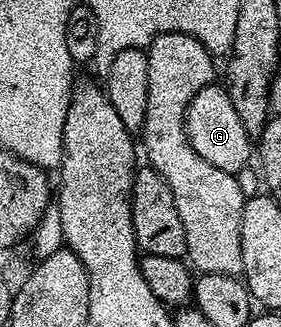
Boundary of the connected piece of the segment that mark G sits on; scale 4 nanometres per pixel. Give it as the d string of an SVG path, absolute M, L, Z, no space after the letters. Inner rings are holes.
M214 81L206 89L198 89L198 93L194 93L194 101L190 101L186 109L184 124L190 145L194 145L194 150L205 161L210 161L214 169L239 176L240 170L251 159L253 162L253 136L246 133L246 125L242 125L242 117L238 117L238 109L234 109L234 101L230 101L227 86L220 84L219 87L219 82Z

